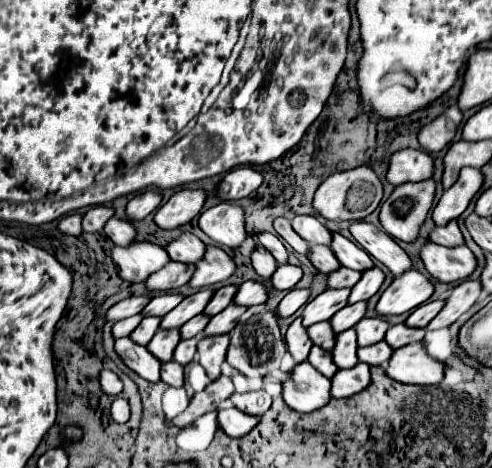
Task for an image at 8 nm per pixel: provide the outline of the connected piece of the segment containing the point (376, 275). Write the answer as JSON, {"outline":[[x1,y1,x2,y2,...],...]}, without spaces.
{"outline":[[372,267,362,273,362,279,352,287,348,303,358,303,358,301,368,301,382,285,384,273,378,267]]}

